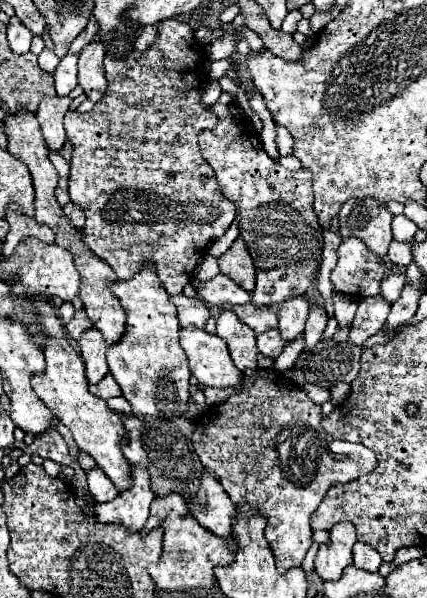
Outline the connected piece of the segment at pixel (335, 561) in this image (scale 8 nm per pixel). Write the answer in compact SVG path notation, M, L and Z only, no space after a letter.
M340 522L330 530L330 546L320 544L314 560L316 574L322 580L338 580L342 570L352 564L352 546L356 544L356 530L350 522Z

